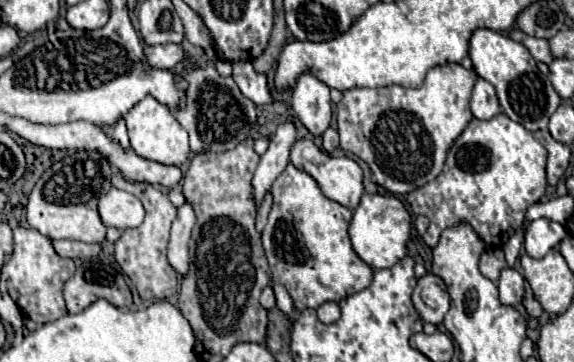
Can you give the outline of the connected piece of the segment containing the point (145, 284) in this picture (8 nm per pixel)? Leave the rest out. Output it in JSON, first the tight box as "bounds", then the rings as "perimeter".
{"bounds":[112,172,178,300],"perimeter":[[[120,172],[112,174],[112,186],[128,190],[146,208],[144,222],[138,228],[124,230],[122,236],[116,240],[116,246],[114,246],[116,262],[128,274],[128,278],[136,286],[136,290],[138,290],[142,300],[168,300],[178,290],[178,274],[174,272],[174,268],[166,260],[166,246],[168,246],[168,236],[170,236],[170,224],[176,218],[176,208],[168,200],[168,196],[162,194],[160,190],[156,190],[152,184],[128,182],[126,178],[122,178]]]}

